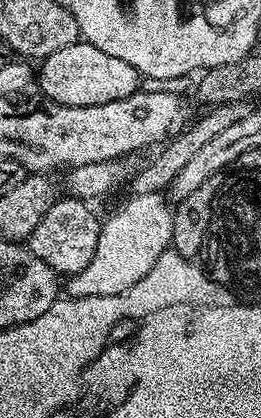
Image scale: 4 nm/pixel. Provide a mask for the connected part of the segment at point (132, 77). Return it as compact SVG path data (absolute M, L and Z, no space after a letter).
M80 42L73 46L65 46L65 50L57 50L57 54L42 57L40 68L37 68L37 88L44 92L46 99L52 104L65 106L101 106L105 102L117 102L121 98L129 98L129 94L140 91L141 77L139 71L129 62L121 62L121 58L113 58L113 54L105 54L105 50L97 50L97 46Z

